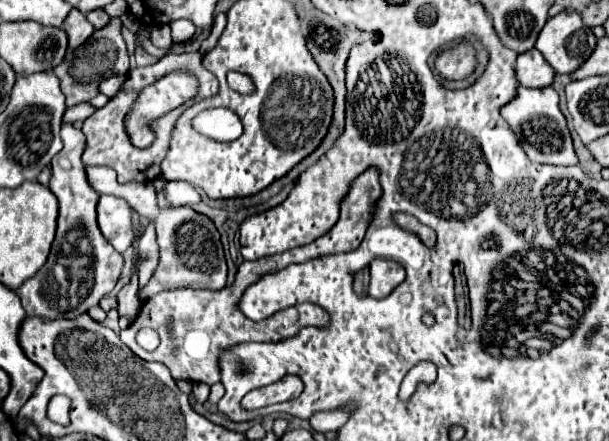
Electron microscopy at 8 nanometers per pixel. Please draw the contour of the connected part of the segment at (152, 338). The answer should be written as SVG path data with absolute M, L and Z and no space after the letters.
M141 329L137 333L137 343L145 349L145 351L153 351L159 345L159 337L153 329Z

